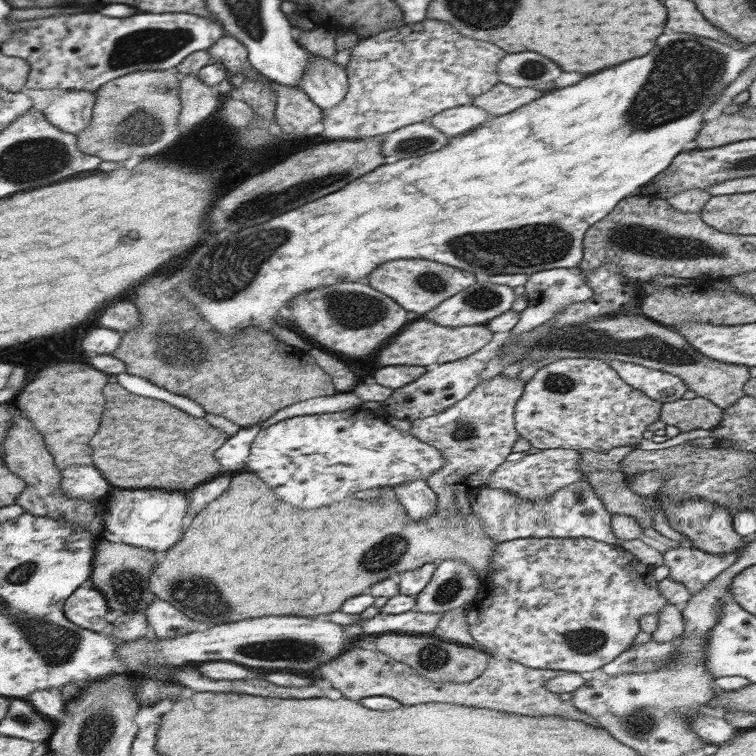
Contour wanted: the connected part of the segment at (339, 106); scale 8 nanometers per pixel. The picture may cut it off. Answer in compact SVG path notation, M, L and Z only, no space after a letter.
M425 18L417 23L409 25L401 24L401 26L395 26L394 28L384 30L377 35L371 35L367 39L360 40L350 51L349 62L347 62L344 67L348 83L347 94L334 107L331 107L326 113L322 113L322 118L320 120L321 126L323 126L320 136L322 136L326 141L379 137L380 135L397 131L398 128L406 127L408 124L415 124L424 121L425 119L429 119L430 116L445 111L446 108L471 105L472 100L477 99L485 92L490 91L495 84L499 83L498 64L506 54L501 48L493 46L493 44L487 44L487 42L479 42L479 40L472 40L463 37L463 34L459 33L458 30L453 29L453 26L449 25L449 23Z

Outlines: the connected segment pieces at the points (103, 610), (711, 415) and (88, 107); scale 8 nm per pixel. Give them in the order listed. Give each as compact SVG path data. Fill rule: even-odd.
M86 586L78 588L65 604L67 618L81 628L101 632L109 624L105 616L110 607L107 600L103 602L103 595L100 590Z
M678 398L663 402L661 420L682 433L695 428L709 430L721 422L722 409L705 398Z
M73 89L55 98L45 109L46 119L71 134L84 131L93 120L98 92Z

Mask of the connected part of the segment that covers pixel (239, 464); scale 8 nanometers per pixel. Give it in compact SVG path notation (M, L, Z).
M260 425L245 426L216 451L217 460L223 465L225 472L237 474L247 471L247 455L251 441L260 431Z

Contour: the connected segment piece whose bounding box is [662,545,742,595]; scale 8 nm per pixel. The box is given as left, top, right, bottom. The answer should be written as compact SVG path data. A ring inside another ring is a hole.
M680 545L665 550L662 559L669 571L666 578L685 586L693 595L735 564L741 553L742 550L715 554Z

